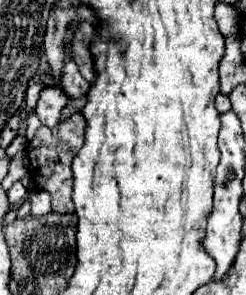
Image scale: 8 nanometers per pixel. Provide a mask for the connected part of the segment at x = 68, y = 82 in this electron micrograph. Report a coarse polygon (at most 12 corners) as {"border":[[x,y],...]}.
{"border":[[74,59],[64,65],[62,87],[78,99],[90,89]]}

